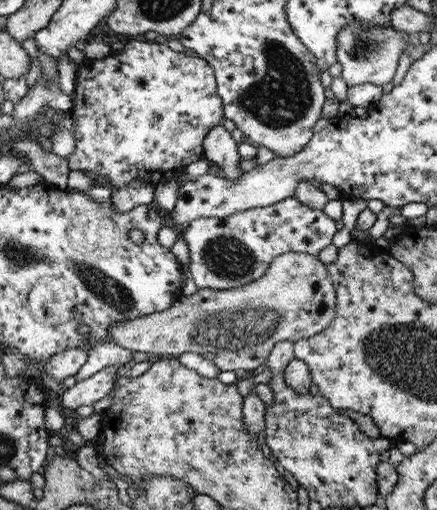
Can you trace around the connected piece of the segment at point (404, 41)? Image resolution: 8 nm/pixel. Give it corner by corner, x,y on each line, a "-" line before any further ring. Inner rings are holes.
353,21
345,25
336,36
337,61
342,65
341,76
348,86
360,85
365,83
375,83
384,85
391,83
400,54
417,42
417,36
397,31
387,25
373,25
367,27
361,21

